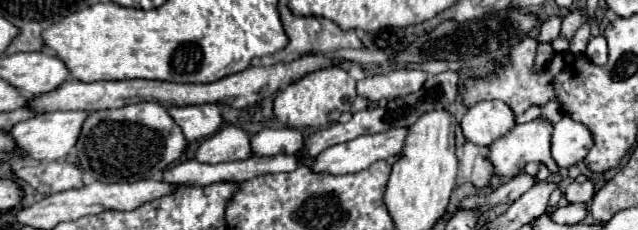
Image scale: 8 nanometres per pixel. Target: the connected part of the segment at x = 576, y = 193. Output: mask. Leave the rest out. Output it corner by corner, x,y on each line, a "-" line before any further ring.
585,180
583,184
573,182
565,190
567,202
591,202
593,196
595,196
595,182
593,180

